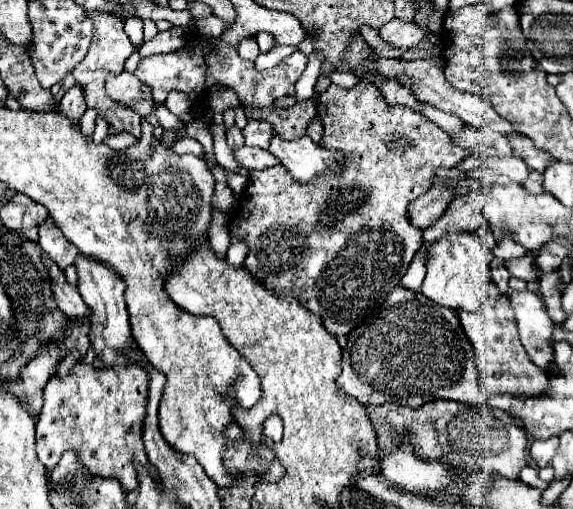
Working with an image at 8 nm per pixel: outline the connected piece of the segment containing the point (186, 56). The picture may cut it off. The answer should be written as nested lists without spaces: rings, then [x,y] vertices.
[[[191,31],[181,49],[141,59],[134,75],[153,89],[153,97],[157,103],[163,103],[171,89],[187,95],[193,93],[197,101],[203,103],[211,93],[211,89],[219,85],[235,91],[243,107],[261,107],[275,111],[277,107],[293,107],[293,103],[297,103],[295,81],[301,77],[305,67],[307,67],[307,57],[301,51],[295,51],[287,59],[283,59],[277,67],[267,71],[257,71],[251,61],[241,61],[235,47],[225,43],[221,37],[207,39],[205,35]]]

